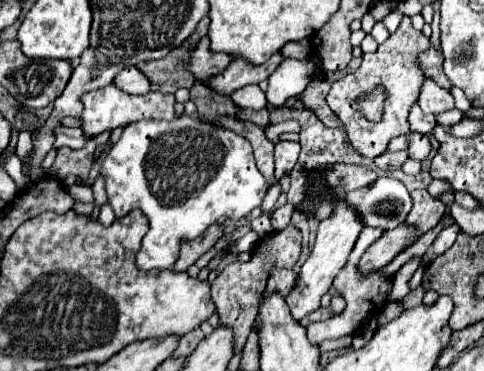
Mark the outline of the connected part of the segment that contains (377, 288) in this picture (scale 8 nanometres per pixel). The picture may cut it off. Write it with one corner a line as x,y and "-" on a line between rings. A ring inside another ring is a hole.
364,227
356,239
356,245
348,257
348,263
342,267
342,271
336,275
334,279
334,287
340,291
340,295
346,299
346,309
340,313
340,315
334,315
332,319
328,321
320,321
320,323
312,323
306,331
308,331
308,339
310,343
314,345
320,345
322,341
326,339
340,339
340,337
346,337
346,335
354,335
360,331
362,327
362,321
366,315
374,313
374,311
380,311
386,303
386,297
390,295
392,291
392,279
390,277
380,277
378,273
358,273
358,261
362,257
362,253
382,235
382,229
368,229

